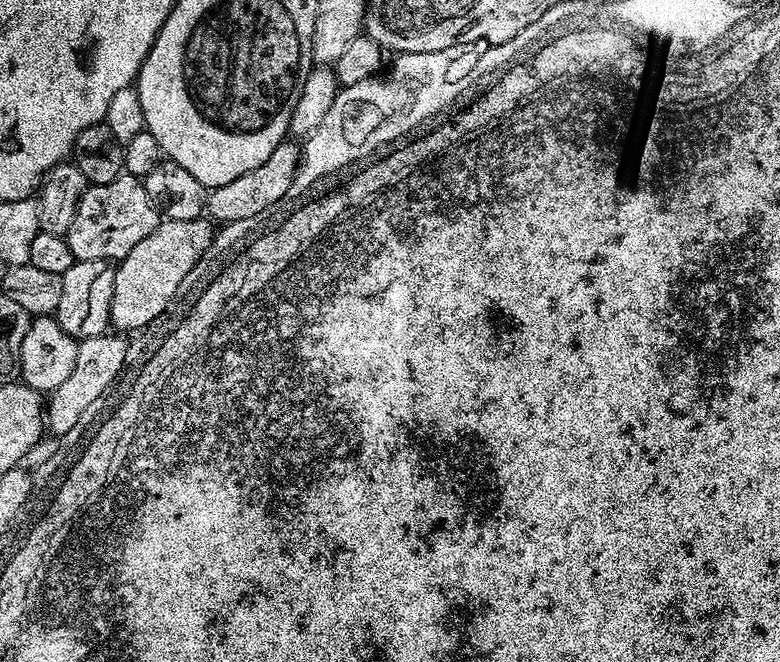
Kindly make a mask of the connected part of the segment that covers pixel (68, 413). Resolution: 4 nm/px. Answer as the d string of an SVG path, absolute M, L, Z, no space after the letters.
M120 334L110 335L81 339L78 343L78 359L74 361L74 371L70 373L70 378L66 378L66 382L62 382L62 386L58 386L50 394L46 404L46 428L56 438L64 437L80 421L82 414L86 414L86 406L98 402L98 398L122 375L129 341Z

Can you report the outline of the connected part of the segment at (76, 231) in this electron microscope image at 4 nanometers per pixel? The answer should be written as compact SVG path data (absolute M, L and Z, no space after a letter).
M121 174L114 182L88 187L78 202L74 222L66 237L70 250L77 260L104 259L118 262L160 225L161 215L146 194L143 179Z

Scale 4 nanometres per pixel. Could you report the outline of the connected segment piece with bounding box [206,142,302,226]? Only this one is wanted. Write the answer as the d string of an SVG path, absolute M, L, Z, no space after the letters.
M291 142L280 144L274 150L274 154L270 154L266 162L262 162L262 166L254 166L254 170L242 174L242 178L234 178L234 182L226 182L226 186L211 189L206 205L207 215L220 226L261 216L266 210L270 210L270 206L274 206L274 202L284 197L286 190L298 175L301 160L301 149L296 149Z

